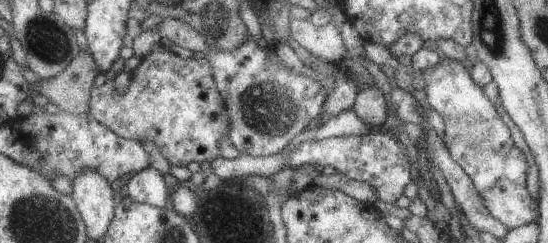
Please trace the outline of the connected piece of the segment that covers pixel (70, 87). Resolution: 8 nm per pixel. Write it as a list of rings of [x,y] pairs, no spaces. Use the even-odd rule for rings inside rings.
[[[80,49],[80,54],[60,76],[41,79],[32,85],[32,91],[43,94],[50,103],[70,114],[91,114],[91,94],[98,73],[98,64],[92,53]]]

